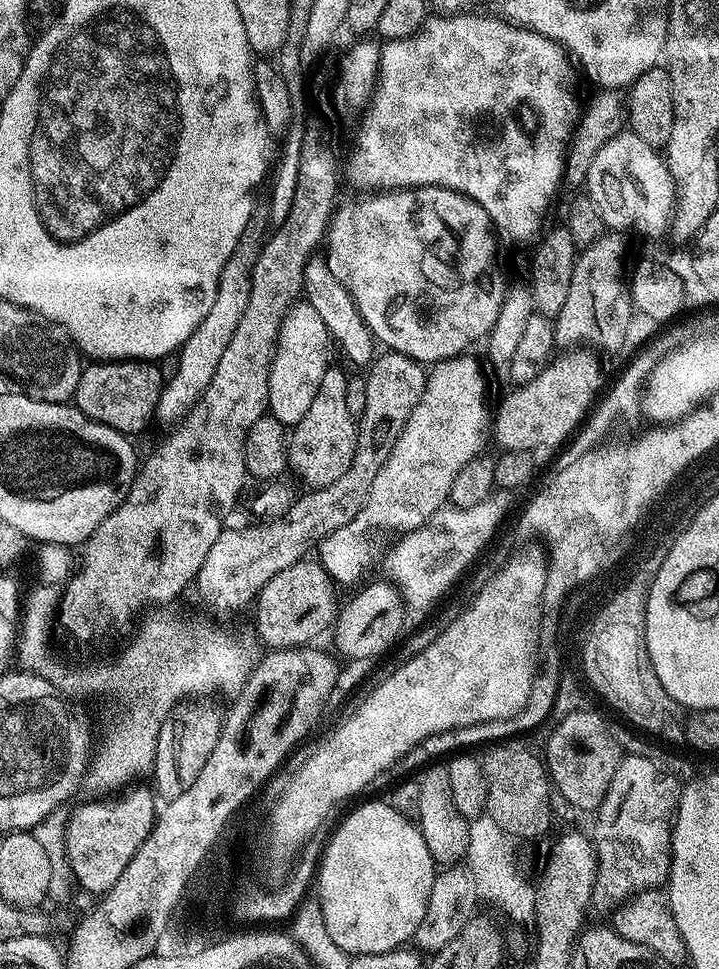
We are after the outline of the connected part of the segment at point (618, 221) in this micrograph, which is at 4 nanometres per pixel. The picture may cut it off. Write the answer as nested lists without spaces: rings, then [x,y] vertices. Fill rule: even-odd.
[[[630,130],[618,133],[590,162],[586,195],[598,206],[598,214],[609,229],[637,232],[640,236],[660,236],[669,231],[676,206],[676,184],[667,159]]]

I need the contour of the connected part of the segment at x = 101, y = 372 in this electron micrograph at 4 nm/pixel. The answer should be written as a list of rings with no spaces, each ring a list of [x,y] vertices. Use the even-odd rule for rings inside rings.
[[[106,360],[92,362],[78,378],[75,407],[92,420],[102,422],[114,430],[125,434],[140,432],[156,415],[158,398],[166,383],[165,373],[160,373],[161,365],[146,360]]]

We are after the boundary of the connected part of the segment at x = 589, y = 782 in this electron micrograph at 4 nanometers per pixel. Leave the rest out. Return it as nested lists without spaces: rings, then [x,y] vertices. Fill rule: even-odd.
[[[577,715],[569,716],[561,724],[559,732],[552,738],[548,756],[543,761],[548,770],[548,779],[559,799],[561,796],[570,807],[592,814],[606,798],[614,770],[618,770],[621,759],[616,744],[604,732],[600,720],[592,715]]]

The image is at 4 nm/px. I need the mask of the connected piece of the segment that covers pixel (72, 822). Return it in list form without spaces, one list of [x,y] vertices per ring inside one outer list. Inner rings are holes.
[[[127,788],[113,800],[92,800],[78,805],[64,824],[64,854],[69,873],[73,881],[88,892],[106,893],[122,878],[126,862],[130,862],[138,846],[146,842],[156,820],[158,800],[153,789]]]

